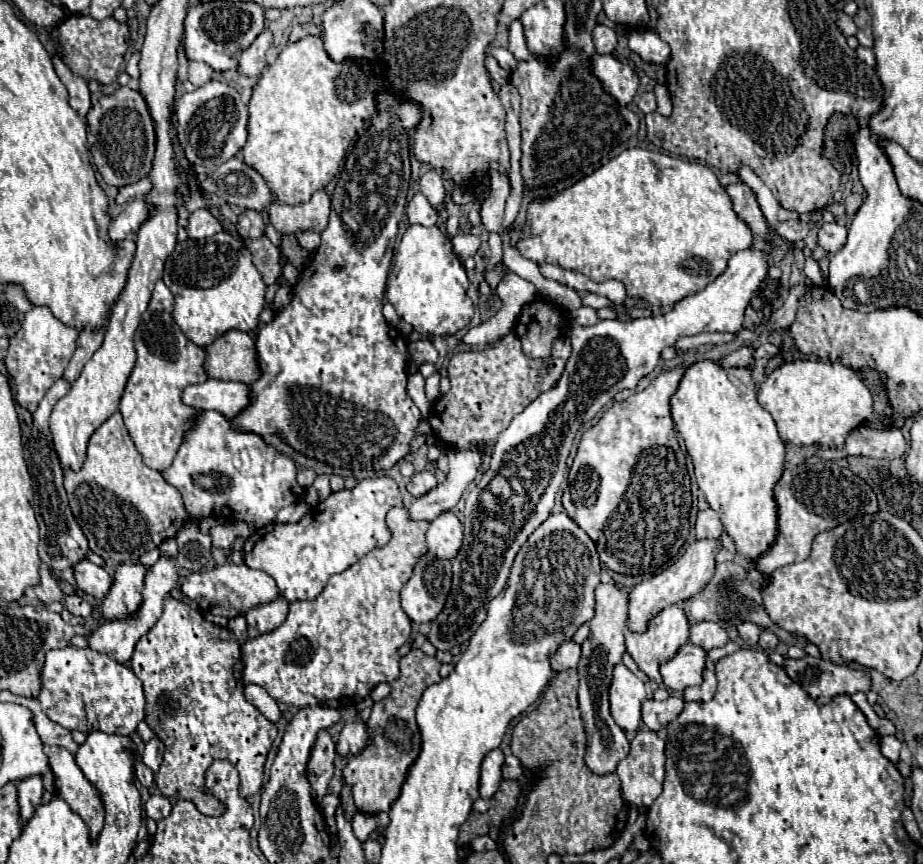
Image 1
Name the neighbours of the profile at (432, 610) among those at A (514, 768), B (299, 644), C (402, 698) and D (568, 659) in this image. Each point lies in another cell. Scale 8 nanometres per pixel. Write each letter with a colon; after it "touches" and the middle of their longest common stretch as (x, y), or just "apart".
A: apart
B: touches (404, 586)
C: apart
D: apart

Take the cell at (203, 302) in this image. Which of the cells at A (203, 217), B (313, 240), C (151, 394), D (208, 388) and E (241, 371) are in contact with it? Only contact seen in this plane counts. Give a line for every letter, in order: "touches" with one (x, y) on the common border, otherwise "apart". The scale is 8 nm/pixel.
A: touches (206, 237)
B: apart
C: touches (184, 333)
D: apart
E: touches (228, 331)

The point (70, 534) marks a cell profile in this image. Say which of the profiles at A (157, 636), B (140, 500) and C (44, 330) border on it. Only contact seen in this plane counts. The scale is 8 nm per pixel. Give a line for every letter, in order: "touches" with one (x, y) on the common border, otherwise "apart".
A: apart
B: touches (73, 513)
C: touches (45, 393)

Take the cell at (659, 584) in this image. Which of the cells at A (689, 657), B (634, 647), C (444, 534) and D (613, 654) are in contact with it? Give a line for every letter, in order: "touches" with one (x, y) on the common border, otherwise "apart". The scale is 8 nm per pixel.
A: apart
B: touches (651, 619)
C: apart
D: touches (627, 611)

